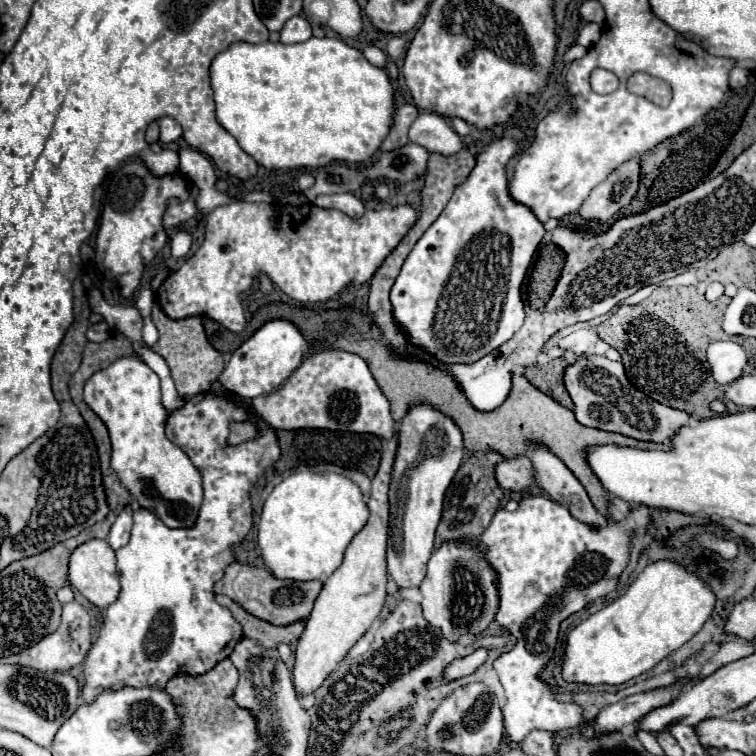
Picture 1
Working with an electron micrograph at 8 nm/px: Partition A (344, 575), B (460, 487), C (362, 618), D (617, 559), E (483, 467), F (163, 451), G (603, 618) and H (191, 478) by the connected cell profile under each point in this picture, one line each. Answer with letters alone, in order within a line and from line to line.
A C
B E
D
F H
G

